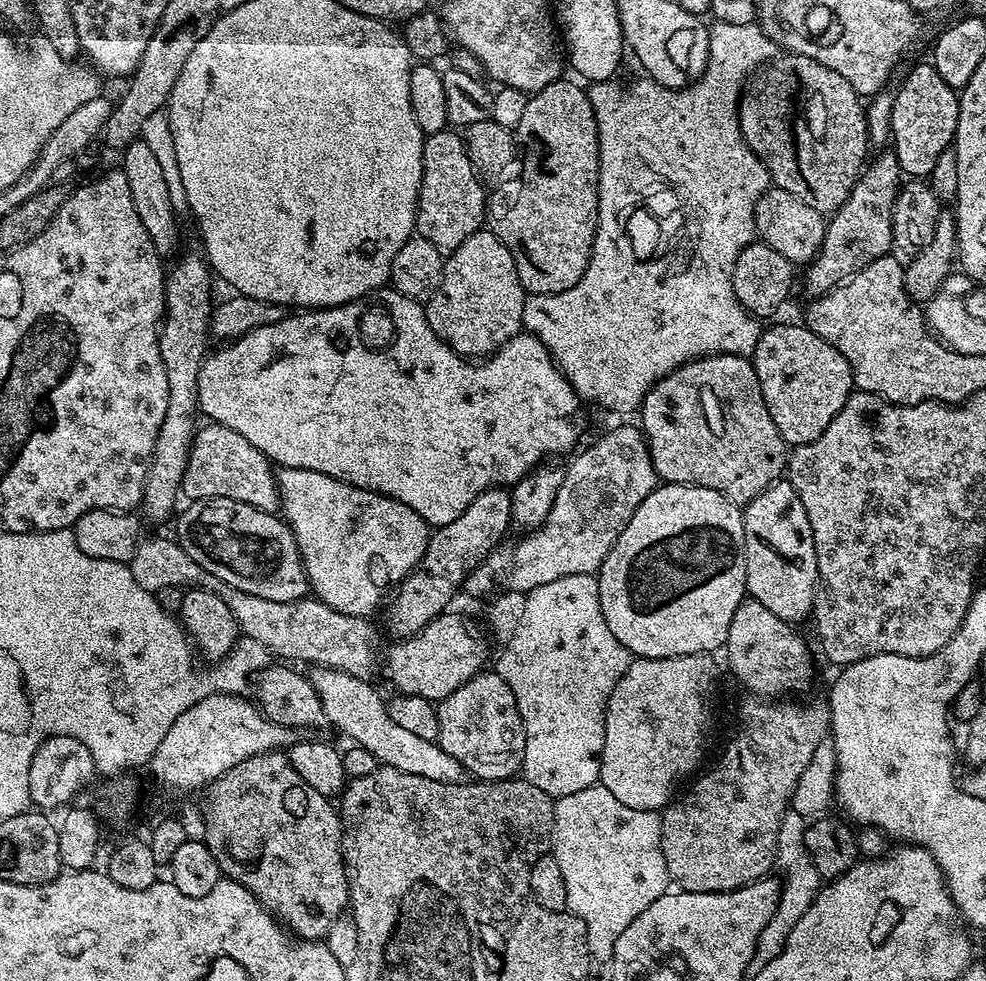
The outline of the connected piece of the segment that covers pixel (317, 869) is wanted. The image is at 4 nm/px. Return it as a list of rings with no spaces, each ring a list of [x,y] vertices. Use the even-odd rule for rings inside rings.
[[[280,750],[263,752],[257,756],[246,758],[246,762],[238,762],[238,766],[226,770],[226,774],[222,774],[217,780],[213,780],[211,784],[207,785],[207,792],[208,805],[204,808],[204,833],[202,833],[202,839],[208,845],[210,854],[214,854],[221,873],[227,879],[236,880],[242,886],[246,886],[246,890],[250,890],[250,894],[257,896],[261,904],[273,916],[283,921],[288,931],[295,934],[299,939],[323,941],[327,937],[332,924],[341,919],[349,907],[348,869],[344,866],[344,855],[342,854],[344,827],[340,825],[340,813],[337,805],[329,797],[318,794],[318,790],[314,790],[314,786],[309,786],[302,779],[302,774],[298,774],[298,770],[294,770],[294,766],[288,761],[287,755]]]

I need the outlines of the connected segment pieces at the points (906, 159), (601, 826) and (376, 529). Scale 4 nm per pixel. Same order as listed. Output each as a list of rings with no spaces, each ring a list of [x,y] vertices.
[[[931,63],[916,64],[900,89],[892,96],[890,121],[890,148],[896,153],[898,167],[908,178],[928,178],[938,158],[947,148],[953,147],[958,126],[960,98],[957,89],[942,82],[942,74]]]
[[[599,782],[575,794],[557,797],[554,806],[550,850],[565,879],[567,911],[586,922],[589,953],[596,958],[600,955],[611,957],[618,934],[622,934],[622,930],[626,930],[626,926],[630,926],[630,922],[634,922],[650,902],[669,891],[671,876],[661,850],[661,815],[657,811],[635,810],[623,805]]]
[[[280,468],[278,472],[282,519],[298,542],[300,557],[308,575],[315,599],[338,610],[338,614],[371,617],[388,587],[399,585],[416,569],[426,554],[430,525],[410,506],[389,496],[356,488],[341,480],[330,478],[318,470]]]

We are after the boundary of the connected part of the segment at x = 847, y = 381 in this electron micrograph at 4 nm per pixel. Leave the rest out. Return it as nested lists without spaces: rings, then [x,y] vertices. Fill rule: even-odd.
[[[800,322],[765,327],[750,359],[762,386],[766,410],[770,410],[778,434],[788,446],[814,442],[834,422],[834,414],[846,406],[846,398],[854,391],[846,358]]]

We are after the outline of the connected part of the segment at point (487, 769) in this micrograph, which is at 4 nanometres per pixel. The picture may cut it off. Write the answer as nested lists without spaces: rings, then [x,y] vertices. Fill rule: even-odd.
[[[494,670],[479,672],[458,686],[454,694],[436,704],[436,713],[440,748],[450,758],[458,758],[465,773],[473,772],[477,781],[507,780],[523,769],[526,730],[522,726],[522,714],[518,714],[514,690]]]

